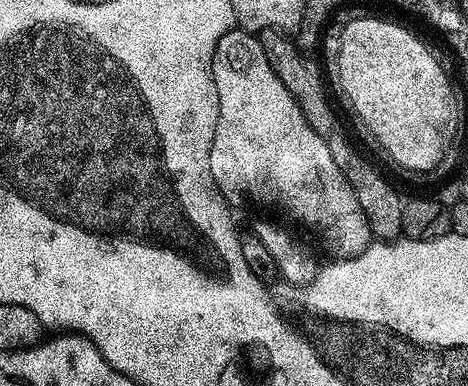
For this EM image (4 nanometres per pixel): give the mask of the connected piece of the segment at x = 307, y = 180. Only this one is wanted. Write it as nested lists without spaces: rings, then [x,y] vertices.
[[[233,27],[226,35],[222,35],[222,39],[218,39],[216,50],[212,56],[212,78],[216,84],[218,91],[218,123],[214,131],[214,139],[210,147],[210,175],[212,182],[216,184],[220,194],[229,202],[235,203],[241,197],[244,201],[253,201],[256,205],[261,205],[264,209],[277,209],[284,217],[289,217],[292,221],[298,221],[316,231],[318,231],[325,243],[336,252],[337,258],[343,259],[346,257],[357,257],[367,245],[373,244],[374,234],[366,215],[362,211],[362,203],[358,203],[358,199],[354,195],[354,191],[350,187],[350,183],[342,175],[342,171],[338,167],[338,163],[334,163],[334,155],[330,155],[330,147],[326,147],[323,136],[315,133],[310,127],[306,119],[303,118],[303,113],[300,110],[299,104],[294,95],[290,93],[282,85],[281,79],[274,73],[266,61],[266,54],[260,46],[260,41],[256,35],[253,35],[239,27]]]

